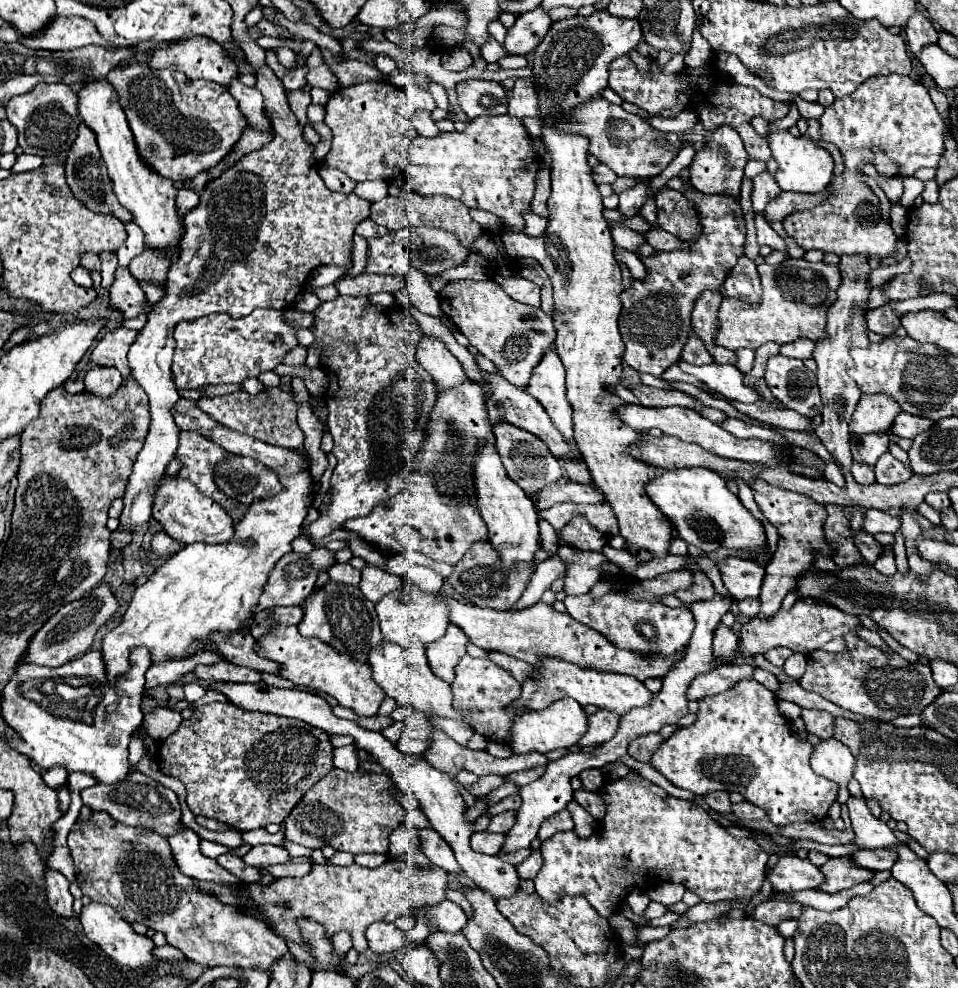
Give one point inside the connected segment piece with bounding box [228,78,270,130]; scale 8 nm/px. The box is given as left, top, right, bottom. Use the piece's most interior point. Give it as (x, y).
(251, 102)

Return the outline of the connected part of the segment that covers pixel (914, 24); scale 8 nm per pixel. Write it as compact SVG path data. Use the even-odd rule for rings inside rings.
M922 12L914 14L910 18L904 32L906 32L906 40L908 40L908 46L910 46L912 54L920 54L920 50L924 46L938 42L938 32L934 30L932 22Z

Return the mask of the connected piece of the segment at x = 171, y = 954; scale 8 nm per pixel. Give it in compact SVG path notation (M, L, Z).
M160 946L160 948L154 948L152 954L160 960L168 960L168 962L174 962L174 960L186 960L186 956L182 952L178 952L174 946Z

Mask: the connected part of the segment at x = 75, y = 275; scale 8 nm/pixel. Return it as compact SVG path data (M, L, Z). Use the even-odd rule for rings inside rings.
M78 266L78 268L74 268L72 270L72 280L76 282L76 284L80 284L80 286L92 287L92 278L90 278L90 274L88 274L88 270L86 268L82 268L82 266Z

